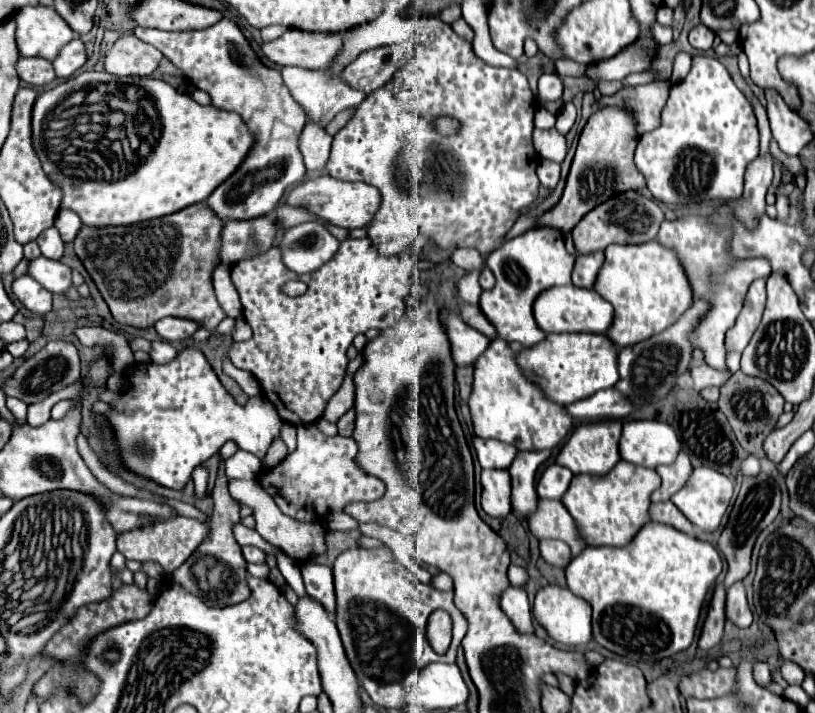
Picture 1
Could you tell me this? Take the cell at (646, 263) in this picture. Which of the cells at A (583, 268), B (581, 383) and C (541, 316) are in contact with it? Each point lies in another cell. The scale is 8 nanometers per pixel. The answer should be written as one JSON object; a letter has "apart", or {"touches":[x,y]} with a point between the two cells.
{"A":{"touches":[600,270]},"B":{"touches":[611,341]},"C":{"touches":[610,305]}}

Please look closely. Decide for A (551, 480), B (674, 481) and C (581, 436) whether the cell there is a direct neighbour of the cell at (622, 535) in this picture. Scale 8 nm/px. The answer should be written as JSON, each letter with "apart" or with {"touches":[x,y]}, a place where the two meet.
{"A":{"touches":[567,488]},"B":{"touches":[657,487]},"C":{"touches":[599,475]}}

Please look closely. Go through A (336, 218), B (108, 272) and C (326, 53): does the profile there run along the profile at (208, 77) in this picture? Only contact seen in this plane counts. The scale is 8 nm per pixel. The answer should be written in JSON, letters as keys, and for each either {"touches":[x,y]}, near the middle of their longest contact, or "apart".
{"A":{"touches":[296,184]},"B":{"touches":[213,211]},"C":{"touches":[270,64]}}

